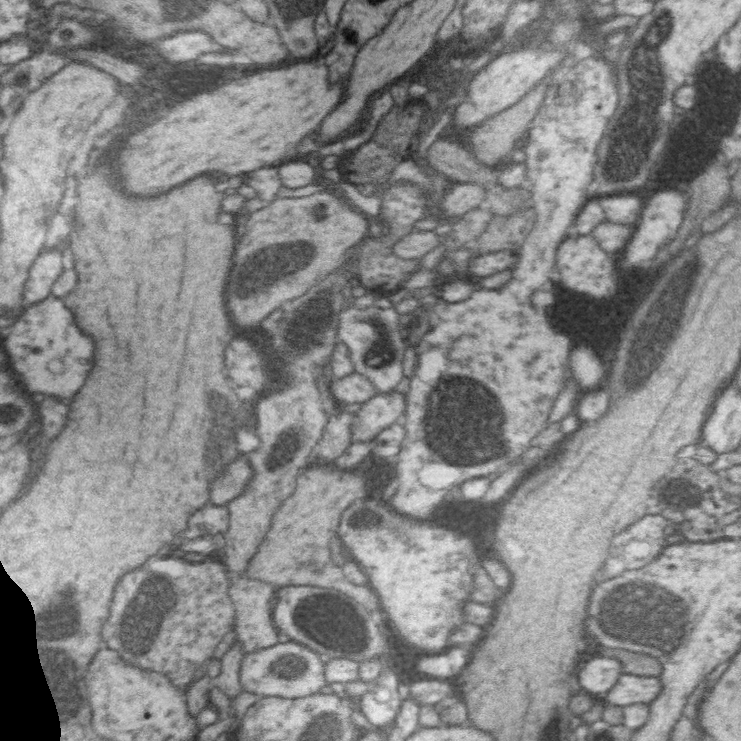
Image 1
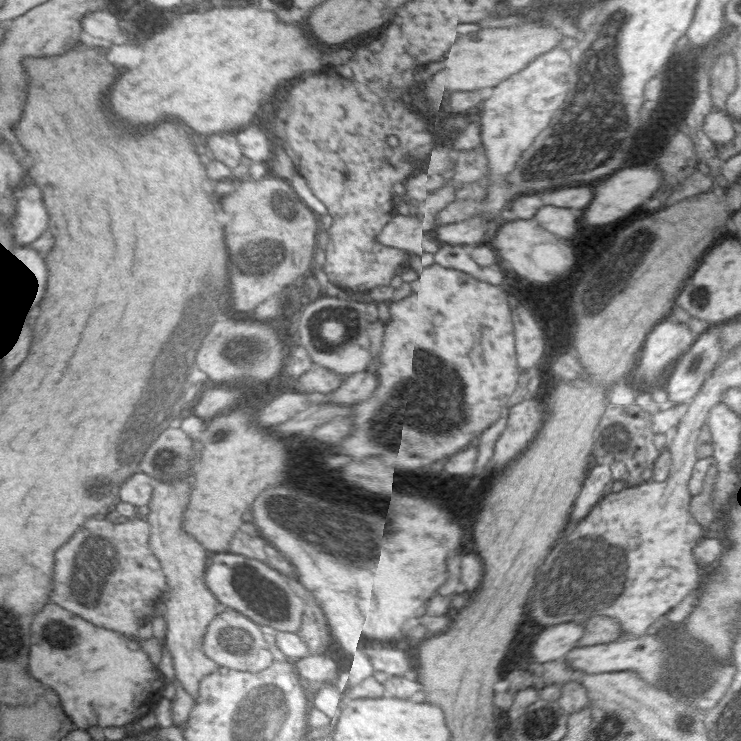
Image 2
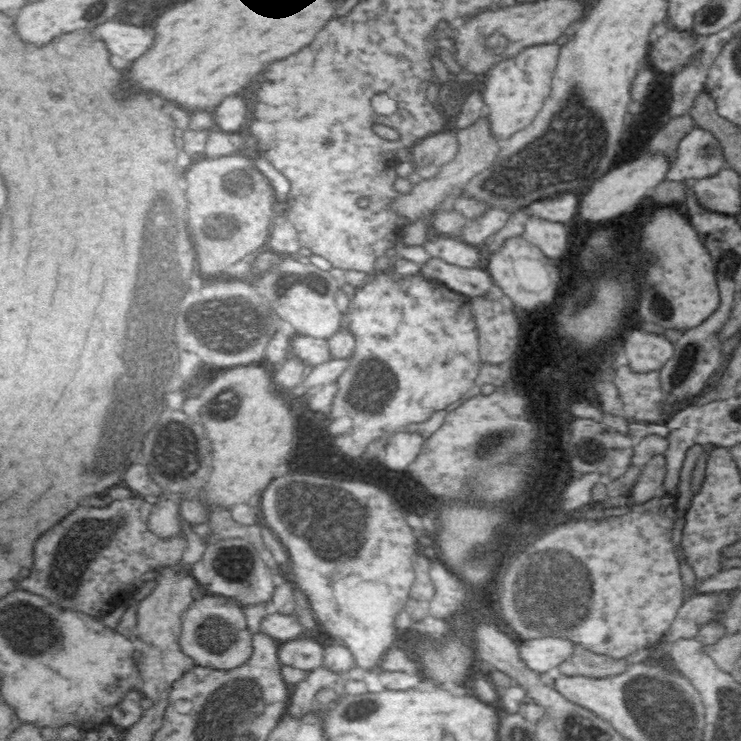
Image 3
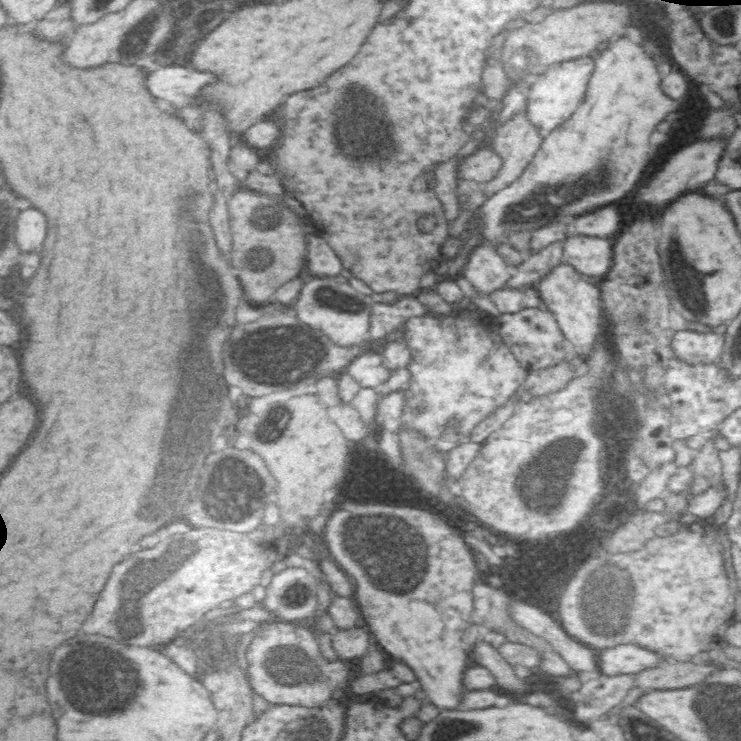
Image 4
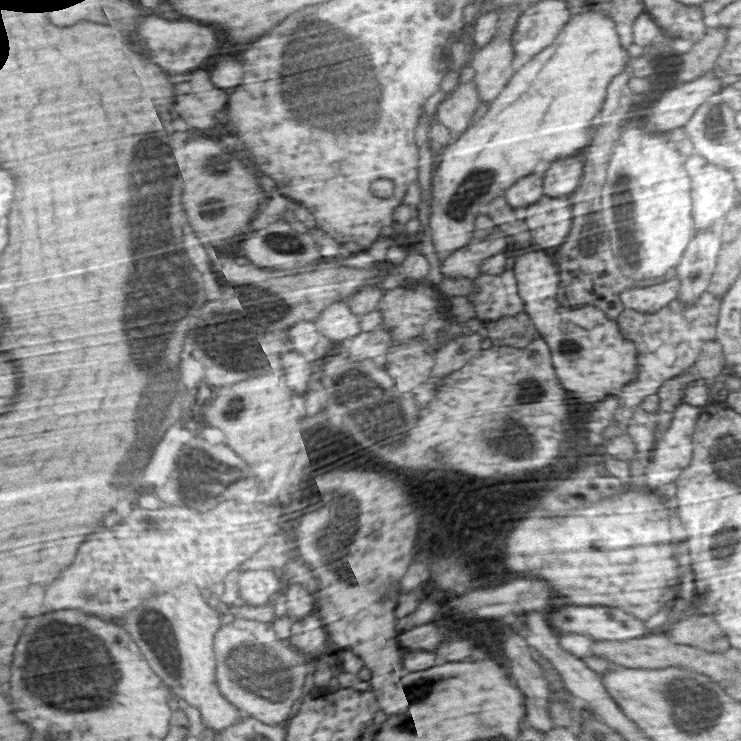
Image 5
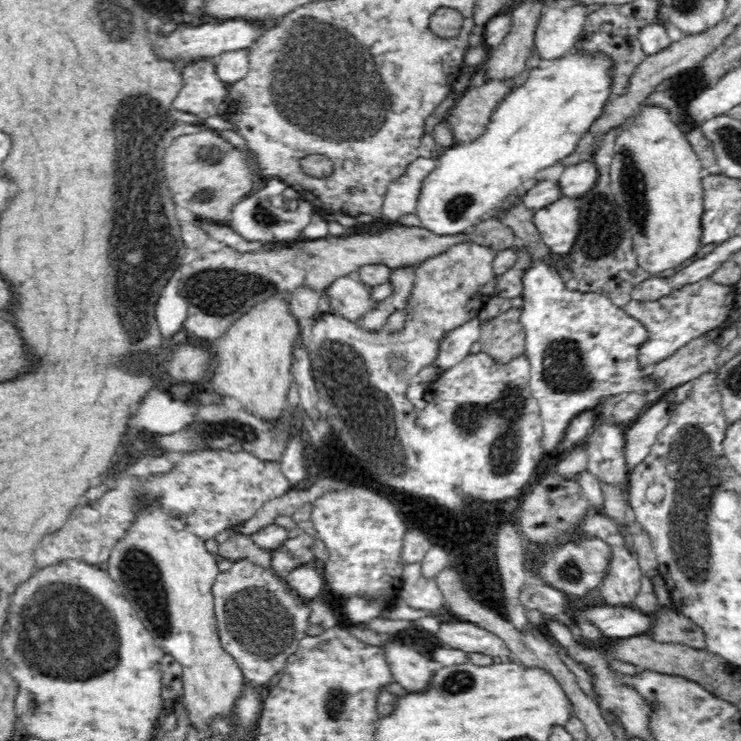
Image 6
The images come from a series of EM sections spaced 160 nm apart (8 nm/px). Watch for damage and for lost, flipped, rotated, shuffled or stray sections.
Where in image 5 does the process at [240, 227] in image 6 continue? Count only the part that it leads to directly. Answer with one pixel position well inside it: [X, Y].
[277, 248]

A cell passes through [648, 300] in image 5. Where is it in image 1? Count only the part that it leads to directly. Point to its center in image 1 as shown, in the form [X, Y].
[731, 419]

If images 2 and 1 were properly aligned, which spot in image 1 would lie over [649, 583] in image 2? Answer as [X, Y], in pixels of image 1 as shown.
[706, 626]

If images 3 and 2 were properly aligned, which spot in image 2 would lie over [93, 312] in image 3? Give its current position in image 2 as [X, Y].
[126, 332]

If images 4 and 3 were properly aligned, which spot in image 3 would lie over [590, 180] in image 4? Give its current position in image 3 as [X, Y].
[551, 165]

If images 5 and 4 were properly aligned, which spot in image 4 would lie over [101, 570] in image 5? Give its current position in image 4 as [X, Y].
[130, 593]

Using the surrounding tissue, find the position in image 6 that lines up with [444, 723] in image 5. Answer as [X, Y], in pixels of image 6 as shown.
[472, 723]

